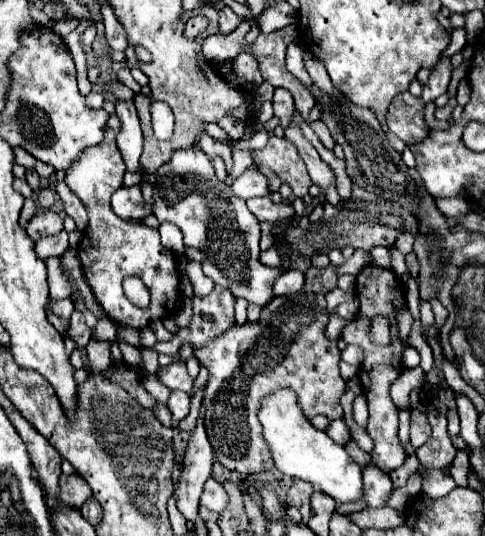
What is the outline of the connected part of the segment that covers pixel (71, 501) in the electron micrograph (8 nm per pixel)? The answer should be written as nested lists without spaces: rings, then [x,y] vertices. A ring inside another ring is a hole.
[[[72,474],[72,476],[60,476],[60,506],[68,506],[68,508],[76,508],[80,510],[80,506],[84,504],[86,498],[90,498],[92,492],[90,492],[90,486],[78,476],[78,474]]]

